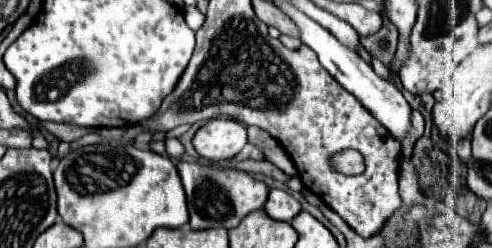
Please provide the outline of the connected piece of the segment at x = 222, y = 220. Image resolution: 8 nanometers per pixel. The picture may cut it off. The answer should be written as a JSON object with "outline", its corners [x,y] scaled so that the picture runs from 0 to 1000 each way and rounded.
{"outline":[[[360,657],[360,681],[372,730],[372,762],[380,778],[388,923],[474,923],[486,907],[486,891],[494,891],[506,851],[530,843],[543,810],[543,746],[514,722],[498,690],[449,690],[433,673],[409,673],[400,657]]]}

